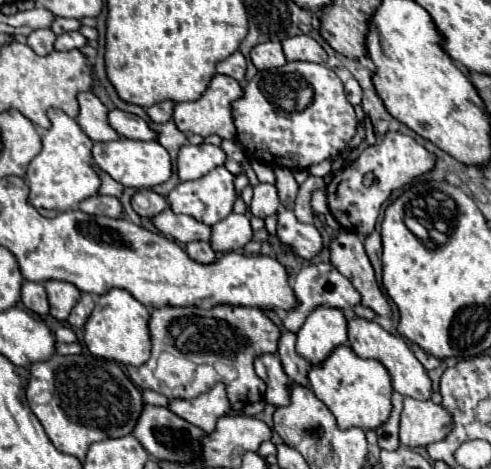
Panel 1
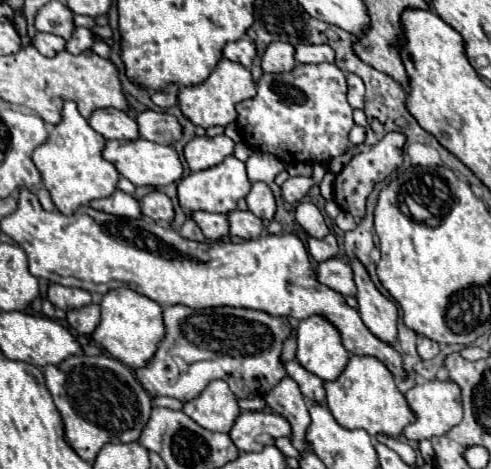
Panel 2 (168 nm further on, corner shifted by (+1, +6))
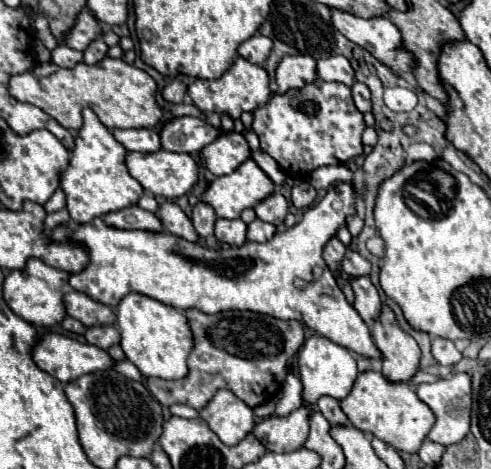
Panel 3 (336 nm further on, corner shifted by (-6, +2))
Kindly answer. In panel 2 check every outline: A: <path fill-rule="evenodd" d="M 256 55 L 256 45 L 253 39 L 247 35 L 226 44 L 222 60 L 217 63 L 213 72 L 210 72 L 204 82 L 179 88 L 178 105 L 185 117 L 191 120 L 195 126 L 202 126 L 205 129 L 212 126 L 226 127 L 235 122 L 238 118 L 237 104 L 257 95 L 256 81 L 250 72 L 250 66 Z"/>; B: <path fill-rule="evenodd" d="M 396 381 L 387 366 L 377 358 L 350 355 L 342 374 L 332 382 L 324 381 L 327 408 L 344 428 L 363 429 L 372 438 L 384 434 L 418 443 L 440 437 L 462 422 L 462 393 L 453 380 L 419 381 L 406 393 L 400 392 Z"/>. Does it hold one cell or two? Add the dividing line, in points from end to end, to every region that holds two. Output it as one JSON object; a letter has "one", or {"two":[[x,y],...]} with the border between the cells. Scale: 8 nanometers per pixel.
{"A":{"two":[[223,57],[242,63],[249,69]]},"B":{"two":[[404,393],[403,395],[415,418],[402,431],[402,437]]}}

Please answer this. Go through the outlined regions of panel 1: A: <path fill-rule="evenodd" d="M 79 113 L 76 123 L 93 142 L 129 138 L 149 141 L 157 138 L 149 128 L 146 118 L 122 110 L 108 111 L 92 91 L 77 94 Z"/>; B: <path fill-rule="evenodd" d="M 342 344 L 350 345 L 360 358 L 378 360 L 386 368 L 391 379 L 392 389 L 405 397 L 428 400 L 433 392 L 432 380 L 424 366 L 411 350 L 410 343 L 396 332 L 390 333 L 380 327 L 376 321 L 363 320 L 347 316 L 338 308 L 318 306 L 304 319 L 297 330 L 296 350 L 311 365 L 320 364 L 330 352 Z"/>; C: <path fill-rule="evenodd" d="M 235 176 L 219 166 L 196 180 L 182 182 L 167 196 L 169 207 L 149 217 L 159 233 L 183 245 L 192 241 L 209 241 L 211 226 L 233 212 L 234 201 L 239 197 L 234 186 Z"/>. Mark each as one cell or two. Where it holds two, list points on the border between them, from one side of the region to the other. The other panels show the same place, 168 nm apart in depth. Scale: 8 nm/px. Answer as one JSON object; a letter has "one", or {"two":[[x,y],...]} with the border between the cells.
{"A":{"two":[[108,111],[106,113],[108,124],[121,136]]},"B":{"two":[[349,316],[347,320],[349,344]]},"C":{"two":[[168,207],[175,213],[190,215],[210,226]]}}

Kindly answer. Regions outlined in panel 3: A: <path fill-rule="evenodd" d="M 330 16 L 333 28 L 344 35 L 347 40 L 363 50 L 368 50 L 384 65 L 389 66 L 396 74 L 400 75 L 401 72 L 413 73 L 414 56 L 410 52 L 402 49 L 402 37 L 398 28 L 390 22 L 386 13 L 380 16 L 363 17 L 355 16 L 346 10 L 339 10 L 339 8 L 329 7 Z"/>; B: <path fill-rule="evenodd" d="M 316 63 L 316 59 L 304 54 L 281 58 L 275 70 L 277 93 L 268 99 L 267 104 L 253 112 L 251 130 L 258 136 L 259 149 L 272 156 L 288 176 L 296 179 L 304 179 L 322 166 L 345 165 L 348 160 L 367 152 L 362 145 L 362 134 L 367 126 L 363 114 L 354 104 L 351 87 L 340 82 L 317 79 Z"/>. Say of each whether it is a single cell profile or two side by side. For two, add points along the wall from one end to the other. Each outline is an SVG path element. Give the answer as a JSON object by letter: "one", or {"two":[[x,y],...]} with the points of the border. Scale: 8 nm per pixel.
{"A":"one","B":{"two":[[317,79],[305,83],[300,88],[290,88],[277,93]]}}

